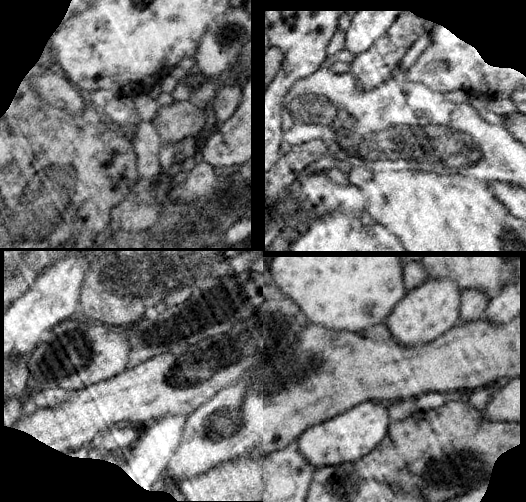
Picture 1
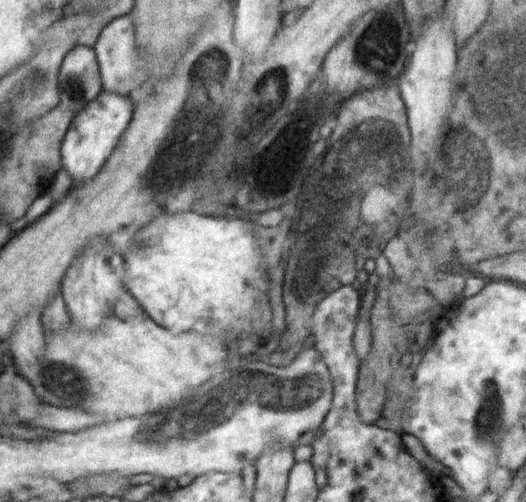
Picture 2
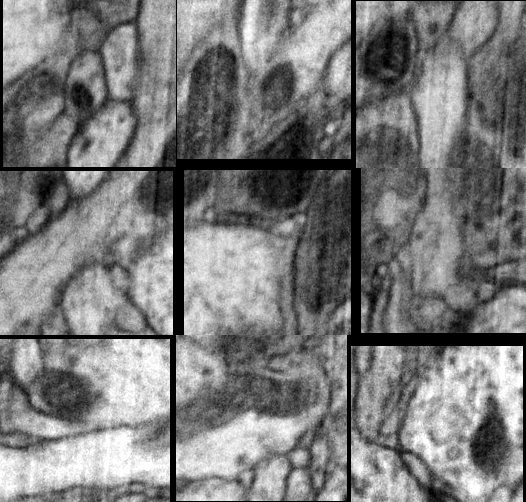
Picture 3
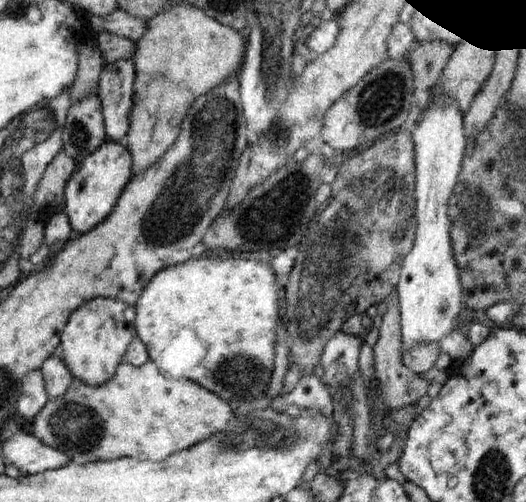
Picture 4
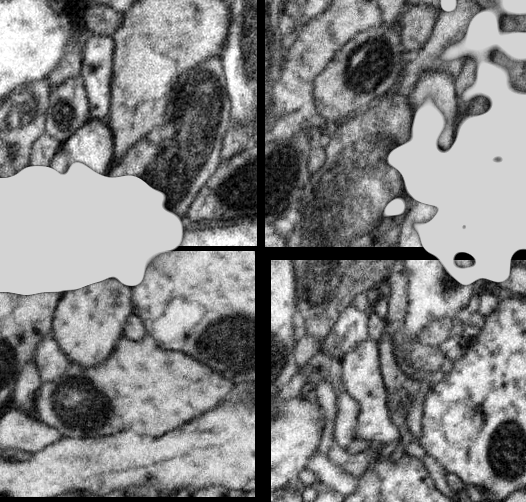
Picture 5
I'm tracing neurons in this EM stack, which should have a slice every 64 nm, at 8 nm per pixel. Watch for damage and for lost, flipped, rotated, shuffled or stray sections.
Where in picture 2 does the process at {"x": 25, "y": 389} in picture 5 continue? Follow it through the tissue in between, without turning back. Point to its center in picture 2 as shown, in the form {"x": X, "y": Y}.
{"x": 29, "y": 340}

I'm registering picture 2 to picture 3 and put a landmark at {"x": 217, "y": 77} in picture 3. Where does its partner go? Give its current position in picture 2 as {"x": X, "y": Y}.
{"x": 212, "y": 81}

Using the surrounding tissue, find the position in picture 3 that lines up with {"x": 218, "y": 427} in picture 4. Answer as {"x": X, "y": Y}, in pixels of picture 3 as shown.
{"x": 217, "y": 389}

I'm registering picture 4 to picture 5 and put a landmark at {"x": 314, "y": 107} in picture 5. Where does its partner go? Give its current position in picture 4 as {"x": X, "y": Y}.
{"x": 323, "y": 143}

